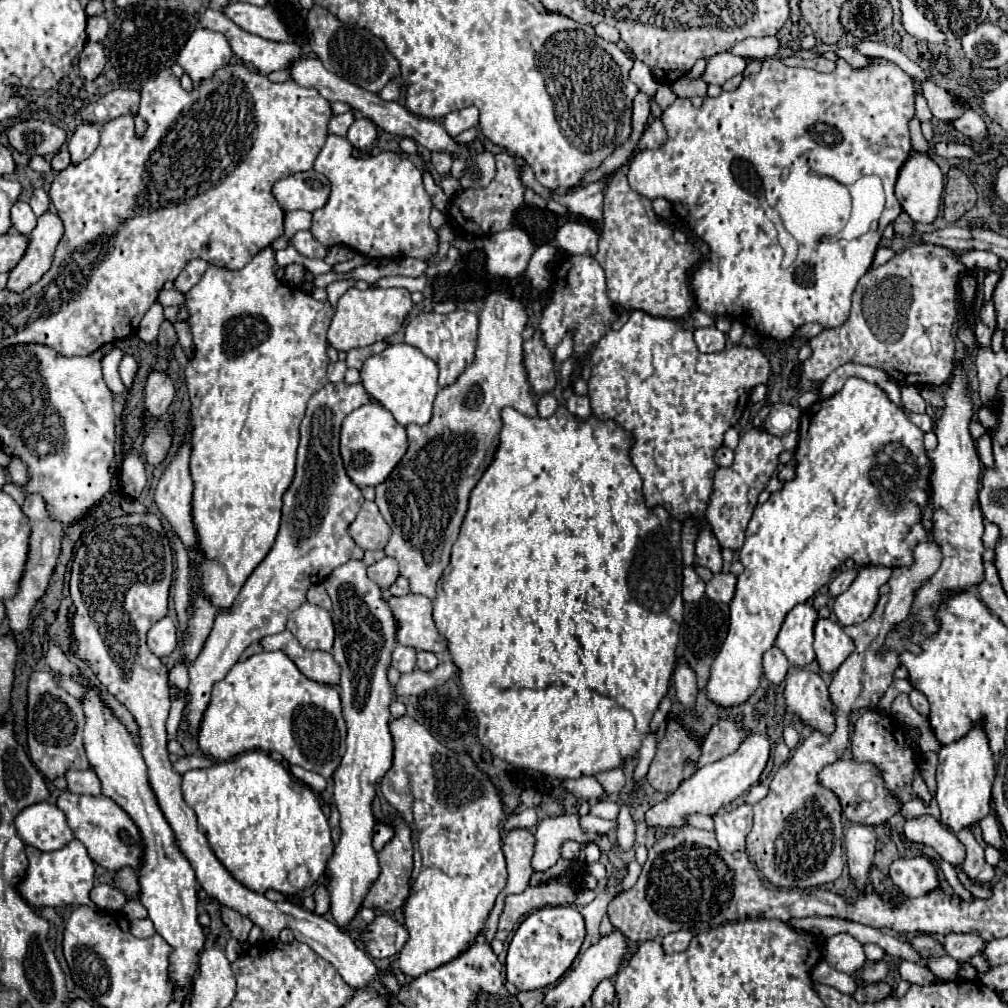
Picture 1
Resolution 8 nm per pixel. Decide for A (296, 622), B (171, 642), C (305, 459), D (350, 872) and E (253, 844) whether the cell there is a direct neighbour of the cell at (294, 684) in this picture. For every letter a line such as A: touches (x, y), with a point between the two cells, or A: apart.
A: apart
B: apart
C: touches (209, 697)
D: touches (346, 732)
E: touches (242, 753)

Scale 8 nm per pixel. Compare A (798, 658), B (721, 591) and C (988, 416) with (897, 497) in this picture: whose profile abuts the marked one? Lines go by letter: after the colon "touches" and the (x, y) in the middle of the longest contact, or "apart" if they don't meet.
A: touches (785, 618)
B: touches (734, 591)
C: apart

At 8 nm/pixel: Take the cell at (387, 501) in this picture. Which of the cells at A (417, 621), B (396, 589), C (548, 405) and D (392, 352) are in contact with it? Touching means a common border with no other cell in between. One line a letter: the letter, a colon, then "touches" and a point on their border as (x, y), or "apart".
A: touches (423, 595)
B: touches (408, 581)
C: touches (536, 407)
D: touches (431, 416)

